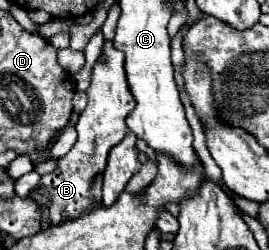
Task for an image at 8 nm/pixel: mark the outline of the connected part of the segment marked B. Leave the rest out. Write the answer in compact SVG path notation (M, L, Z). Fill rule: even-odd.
M105 42L103 46L103 60L97 60L91 76L91 86L87 90L89 104L81 112L77 122L79 138L75 146L69 150L67 156L57 160L57 170L51 174L41 176L39 184L29 192L29 196L41 206L47 208L49 224L57 226L67 220L75 220L83 214L87 214L91 208L97 206L95 196L91 194L93 176L99 176L105 170L109 150L117 146L129 132L125 118L129 112L133 112L133 94L129 92L129 84L125 80L125 68L123 68L123 54L113 48L111 42ZM43 188L45 192L39 192Z

